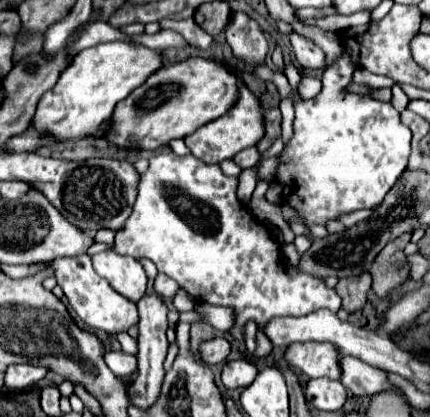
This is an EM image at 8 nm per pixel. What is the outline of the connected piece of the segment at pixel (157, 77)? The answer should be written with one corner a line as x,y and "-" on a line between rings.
189,57
167,65
155,71
143,87
135,89
115,107
115,125
107,133
107,139
121,147
137,145
141,149
157,149
167,145
171,139
191,135
197,127
227,113
237,101
237,89
237,75
223,63
203,57

